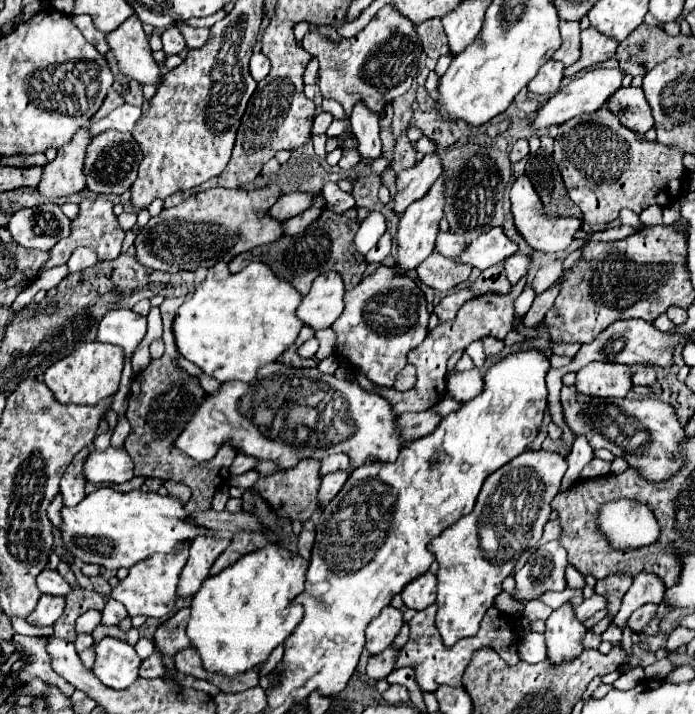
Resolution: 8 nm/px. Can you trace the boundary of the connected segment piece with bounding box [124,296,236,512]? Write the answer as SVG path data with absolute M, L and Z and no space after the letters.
M184 296L180 298L170 298L164 300L160 306L162 312L162 322L164 322L164 344L166 350L160 360L152 360L146 370L134 376L134 382L130 386L130 396L128 396L128 410L126 418L132 426L128 438L124 440L124 450L130 454L134 460L134 476L152 476L160 480L174 480L190 486L192 498L186 504L188 512L202 512L212 508L212 498L214 492L218 490L220 484L228 480L228 468L236 456L234 448L230 444L224 444L216 458L210 462L194 462L190 456L182 454L178 448L174 448L174 440L182 432L184 424L190 420L194 410L198 408L198 402L204 400L206 392L202 390L200 382L196 376L186 374L184 370L176 368L174 358L178 356L178 348L174 346L174 334L172 334L172 320L178 310L178 306L184 302Z

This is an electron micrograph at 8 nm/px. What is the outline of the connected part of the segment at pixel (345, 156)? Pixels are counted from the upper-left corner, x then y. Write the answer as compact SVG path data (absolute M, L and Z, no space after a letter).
M343 148L338 166L344 170L352 169L359 163L359 160L360 157L356 150Z

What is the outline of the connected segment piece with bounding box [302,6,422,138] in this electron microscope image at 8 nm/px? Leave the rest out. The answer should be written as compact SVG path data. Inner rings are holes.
M384 6L376 14L376 18L352 38L344 38L338 44L332 44L328 38L320 36L318 30L310 30L304 36L302 46L320 62L318 88L322 96L340 102L344 108L344 118L334 120L326 132L326 136L330 138L338 138L342 132L350 130L350 114L354 104L362 102L374 114L380 114L388 102L410 90L410 84L418 74L418 64L422 56L416 26L400 16L398 10L394 10L392 6Z

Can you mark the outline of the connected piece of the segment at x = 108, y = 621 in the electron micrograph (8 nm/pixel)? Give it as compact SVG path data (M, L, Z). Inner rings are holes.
M108 600L106 602L106 606L104 606L104 610L102 610L102 624L106 624L106 626L114 626L114 624L118 624L124 616L122 614L126 614L126 608L120 604L120 602L116 602L116 600Z

